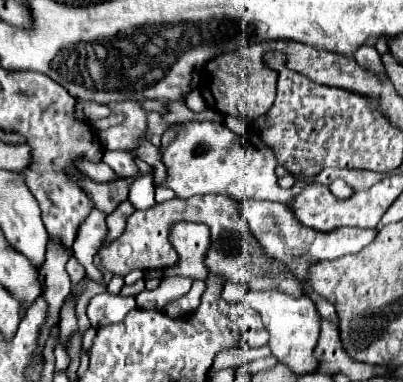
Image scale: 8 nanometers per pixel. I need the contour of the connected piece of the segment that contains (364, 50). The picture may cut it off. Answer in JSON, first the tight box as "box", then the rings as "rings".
{"box":[352,44,384,72],"rings":[[[366,44],[360,46],[360,48],[352,54],[352,58],[354,58],[362,68],[368,68],[368,70],[372,70],[372,72],[384,72],[382,60],[380,60],[376,48],[372,48],[372,46],[366,46]]]}

